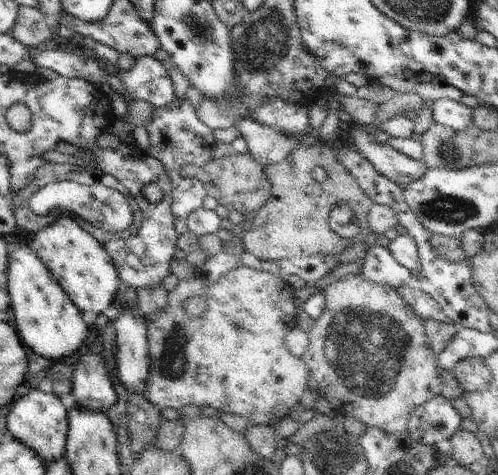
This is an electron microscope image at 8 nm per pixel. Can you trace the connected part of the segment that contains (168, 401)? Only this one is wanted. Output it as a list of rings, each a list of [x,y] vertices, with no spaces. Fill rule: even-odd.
[[[240,265],[240,266],[238,266],[238,267],[236,267],[236,269],[232,269],[232,271],[228,271],[228,273],[222,273],[222,277],[218,277],[218,281],[216,281],[216,283],[210,283],[210,285],[206,285],[206,277],[205,277],[205,276],[204,276],[204,275],[203,275],[203,274],[198,274],[198,273],[197,273],[197,275],[196,275],[196,276],[194,276],[194,277],[190,277],[190,278],[186,278],[186,279],[184,279],[184,280],[180,280],[180,281],[179,281],[179,282],[178,282],[178,285],[176,285],[176,287],[174,287],[174,289],[173,289],[173,290],[172,290],[172,291],[169,291],[169,292],[168,292],[168,297],[167,297],[167,303],[166,303],[166,307],[163,307],[163,308],[162,308],[162,309],[160,309],[160,311],[156,311],[156,313],[152,313],[152,315],[150,315],[150,317],[144,317],[144,325],[146,325],[146,329],[147,329],[147,343],[148,343],[148,351],[150,351],[150,355],[148,355],[148,357],[150,357],[150,377],[148,377],[148,383],[147,383],[147,384],[146,384],[146,395],[145,395],[145,396],[146,396],[146,397],[147,397],[147,398],[148,398],[148,401],[150,401],[150,403],[152,403],[152,405],[155,405],[155,406],[157,406],[157,407],[159,407],[159,408],[160,408],[160,409],[164,409],[164,408],[166,408],[166,407],[172,407],[172,409],[176,409],[176,411],[178,411],[178,409],[182,409],[182,408],[183,408],[183,407],[186,407],[186,405],[196,405],[196,407],[199,407],[199,408],[201,408],[201,407],[207,407],[207,406],[208,406],[208,407],[214,407],[214,409],[217,409],[217,410],[218,410],[218,411],[220,411],[220,412],[224,412],[224,413],[234,413],[234,415],[241,415],[241,416],[242,416],[242,417],[247,417],[247,418],[248,418],[248,419],[249,419],[249,420],[250,420],[250,421],[251,421],[251,422],[252,422],[252,423],[254,423],[254,424],[264,424],[264,425],[267,425],[267,426],[274,426],[274,425],[276,425],[276,423],[278,423],[278,421],[280,421],[280,420],[281,420],[281,419],[284,419],[284,418],[286,418],[286,417],[288,417],[288,416],[289,416],[289,415],[290,415],[290,412],[291,412],[291,410],[292,410],[292,409],[293,409],[293,408],[292,408],[292,407],[294,407],[294,406],[295,406],[295,405],[296,405],[296,404],[298,404],[298,403],[299,403],[299,401],[300,401],[300,398],[301,398],[301,397],[302,397],[302,394],[303,394],[303,393],[304,393],[304,391],[306,391],[306,389],[307,389],[307,388],[308,388],[308,384],[307,384],[307,383],[308,383],[308,377],[309,377],[309,375],[310,375],[310,374],[311,374],[311,373],[310,373],[310,370],[309,370],[309,369],[308,369],[308,366],[307,366],[307,365],[306,365],[306,363],[304,363],[304,360],[303,360],[303,359],[302,359],[302,358],[297,358],[297,357],[296,357],[296,356],[293,356],[293,355],[292,355],[292,354],[291,354],[291,353],[290,353],[290,352],[289,352],[289,351],[288,351],[288,350],[287,350],[287,349],[286,349],[286,346],[285,346],[285,345],[284,345],[284,338],[285,338],[285,337],[286,337],[286,334],[287,334],[287,333],[288,333],[288,332],[289,332],[289,331],[290,331],[290,330],[291,330],[291,329],[294,329],[294,328],[296,328],[296,327],[297,327],[297,323],[298,323],[298,320],[297,320],[297,317],[296,317],[296,307],[297,307],[297,305],[296,305],[296,303],[294,303],[294,290],[295,290],[295,289],[294,289],[294,288],[293,288],[293,287],[292,287],[292,286],[290,286],[290,284],[288,284],[288,282],[286,282],[286,280],[284,280],[284,279],[280,279],[280,278],[279,278],[279,277],[276,277],[276,276],[274,276],[274,275],[272,275],[272,274],[270,274],[270,273],[268,273],[268,272],[263,272],[263,271],[258,271],[258,270],[256,270],[256,269],[252,269],[252,268],[250,268],[250,267],[246,267],[246,266],[244,266],[244,265]],[[204,293],[205,293],[205,294],[206,294],[206,295],[205,295],[205,300],[206,300],[206,309],[205,309],[205,311],[204,311],[204,312],[203,312],[203,314],[202,314],[202,316],[201,316],[201,317],[199,317],[199,318],[196,318],[196,319],[193,319],[193,318],[190,318],[190,317],[189,317],[189,316],[188,316],[188,315],[187,315],[187,313],[186,313],[186,312],[185,312],[185,310],[184,310],[184,307],[183,307],[183,304],[184,304],[184,303],[185,303],[185,302],[186,302],[186,301],[187,301],[187,300],[188,300],[188,299],[189,299],[189,298],[190,298],[190,297],[192,297],[192,296],[201,296],[201,295],[202,295],[202,294],[204,294]]]

